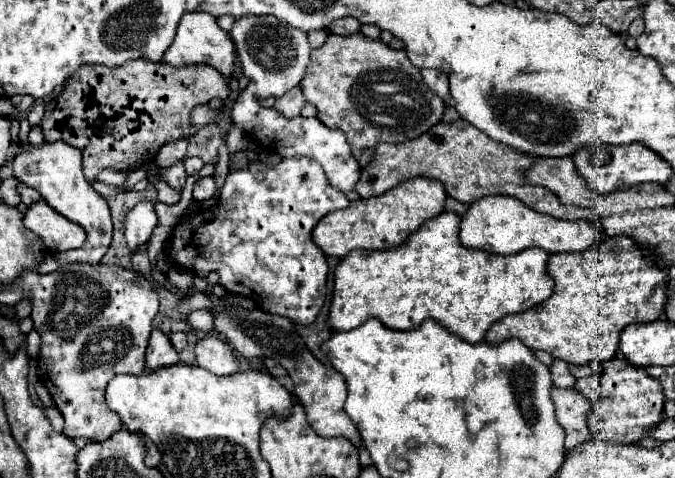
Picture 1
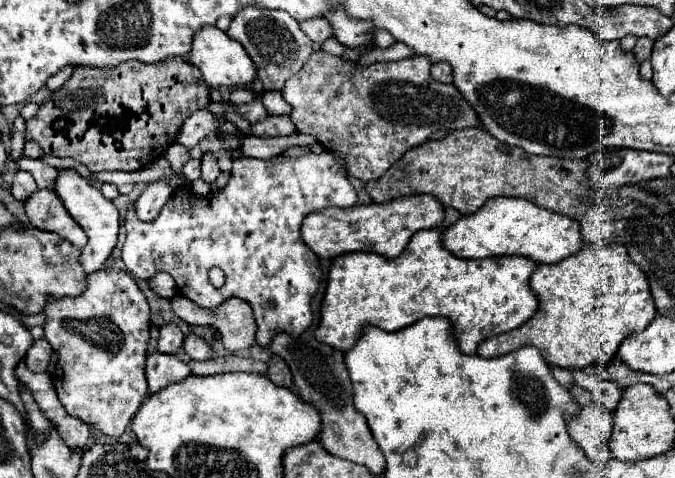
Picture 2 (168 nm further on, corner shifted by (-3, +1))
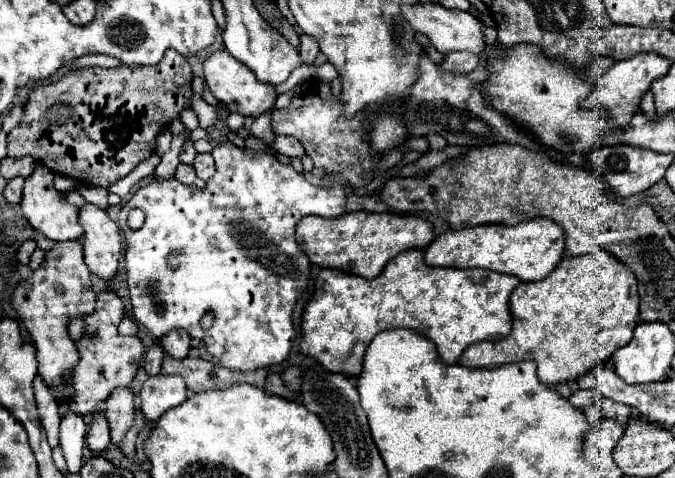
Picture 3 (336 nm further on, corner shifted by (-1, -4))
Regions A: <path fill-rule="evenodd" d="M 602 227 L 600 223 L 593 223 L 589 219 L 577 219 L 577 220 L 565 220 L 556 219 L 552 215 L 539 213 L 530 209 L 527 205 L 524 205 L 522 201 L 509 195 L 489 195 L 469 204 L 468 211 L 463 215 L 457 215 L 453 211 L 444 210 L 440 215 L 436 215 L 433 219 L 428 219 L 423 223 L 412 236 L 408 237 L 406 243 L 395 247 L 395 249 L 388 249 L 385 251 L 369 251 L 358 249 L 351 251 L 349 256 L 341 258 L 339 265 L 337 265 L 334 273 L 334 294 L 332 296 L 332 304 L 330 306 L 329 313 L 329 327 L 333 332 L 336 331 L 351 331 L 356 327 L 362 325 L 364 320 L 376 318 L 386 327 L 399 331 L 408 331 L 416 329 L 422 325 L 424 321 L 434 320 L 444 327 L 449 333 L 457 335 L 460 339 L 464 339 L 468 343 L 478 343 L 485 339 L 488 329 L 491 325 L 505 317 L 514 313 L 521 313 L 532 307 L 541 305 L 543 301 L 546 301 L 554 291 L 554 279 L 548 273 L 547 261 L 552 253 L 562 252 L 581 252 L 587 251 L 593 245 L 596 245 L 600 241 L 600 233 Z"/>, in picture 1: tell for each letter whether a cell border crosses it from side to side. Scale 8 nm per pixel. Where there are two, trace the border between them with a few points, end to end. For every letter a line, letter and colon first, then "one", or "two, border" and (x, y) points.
A: two, border (461, 216), (459, 240), (465, 246), (497, 254), (512, 254), (537, 246), (549, 254)

